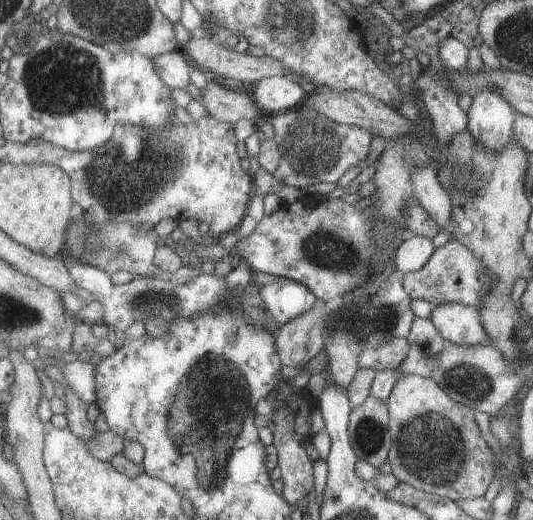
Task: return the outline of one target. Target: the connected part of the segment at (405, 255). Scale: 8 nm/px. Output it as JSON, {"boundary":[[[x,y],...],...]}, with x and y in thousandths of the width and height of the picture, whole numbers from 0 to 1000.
{"boundary":[[[767,452],[745,477],[739,488],[739,513],[745,525],[784,521],[803,502],[816,481],[807,458]]]}

